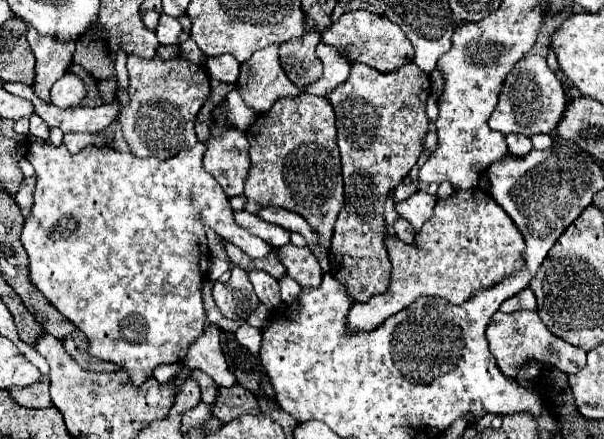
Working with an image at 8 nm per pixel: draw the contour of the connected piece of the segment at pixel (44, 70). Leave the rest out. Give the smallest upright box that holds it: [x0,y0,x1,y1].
[28,27,74,103]

